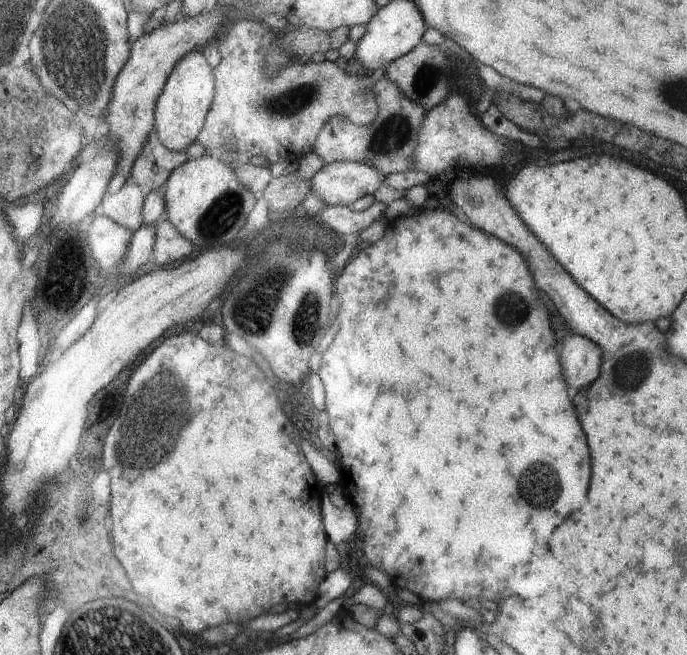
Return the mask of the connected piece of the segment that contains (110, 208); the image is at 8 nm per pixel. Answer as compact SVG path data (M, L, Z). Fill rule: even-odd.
M128 181L119 192L106 193L98 209L102 215L108 216L120 226L134 232L144 222L142 211L145 194L145 191L136 183Z

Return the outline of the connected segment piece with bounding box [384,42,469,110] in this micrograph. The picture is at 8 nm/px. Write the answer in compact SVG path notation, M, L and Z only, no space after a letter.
M422 42L412 48L408 54L394 60L392 63L385 64L385 78L394 82L404 96L414 100L416 104L424 106L426 110L431 110L439 106L456 89L455 82L464 76L469 67L459 58L449 53L443 46L433 45Z

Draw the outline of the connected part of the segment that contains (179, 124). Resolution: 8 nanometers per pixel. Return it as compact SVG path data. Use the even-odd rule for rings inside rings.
M194 50L184 55L170 73L155 104L155 128L160 142L171 151L185 150L205 125L215 95L214 69L206 57Z

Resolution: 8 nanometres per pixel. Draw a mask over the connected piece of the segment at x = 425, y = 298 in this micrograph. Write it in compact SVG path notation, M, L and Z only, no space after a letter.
M448 210L420 212L416 216L411 213L390 222L380 240L362 248L358 258L338 272L334 296L339 297L338 312L342 304L340 318L334 318L342 324L342 332L336 334L336 340L324 352L318 376L326 386L326 412L336 436L340 484L350 492L348 498L354 502L360 516L362 550L370 564L386 572L396 588L406 588L419 598L422 596L422 602L458 598L464 603L472 596L498 600L510 594L530 598L548 588L548 582L554 584L558 572L566 568L566 556L574 552L574 540L580 536L580 508L588 504L590 448L586 434L578 424L574 404L568 398L568 384L562 376L556 334L550 326L548 310L542 304L522 254L516 248L510 248L510 244L494 240L494 236L458 220Z

